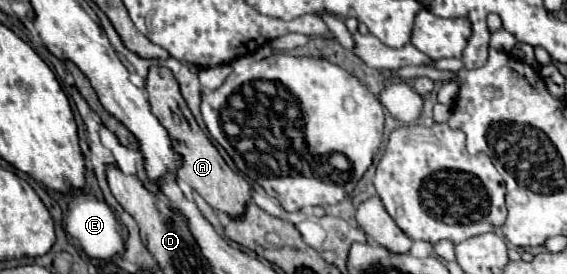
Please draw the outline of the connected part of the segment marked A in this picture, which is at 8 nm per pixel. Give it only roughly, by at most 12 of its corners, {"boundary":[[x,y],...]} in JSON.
{"boundary":[[149,70],[151,112],[181,156],[177,178],[241,216],[251,186],[197,126],[173,72]]}

